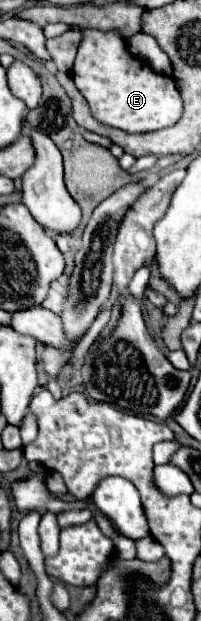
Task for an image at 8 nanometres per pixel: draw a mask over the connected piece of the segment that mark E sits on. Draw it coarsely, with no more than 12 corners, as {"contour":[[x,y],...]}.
{"contour":[[83,31],[73,81],[127,133],[183,113],[173,77],[115,33]]}

